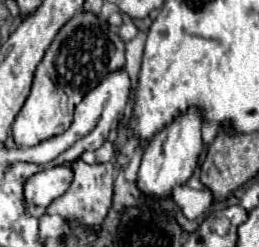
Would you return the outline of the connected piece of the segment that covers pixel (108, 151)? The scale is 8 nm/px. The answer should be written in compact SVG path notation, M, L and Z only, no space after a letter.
M106 141L100 149L96 149L92 153L88 153L88 151L82 153L80 159L86 163L108 163L114 159L114 145L110 141Z

